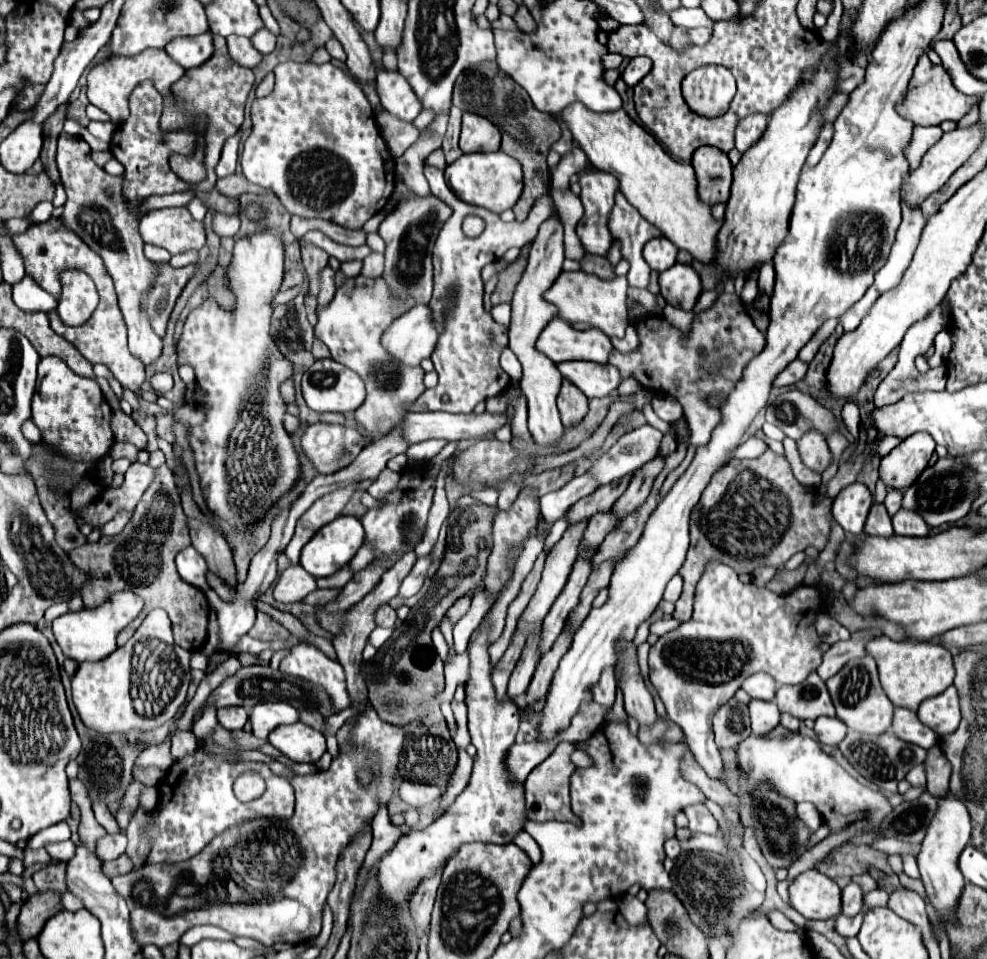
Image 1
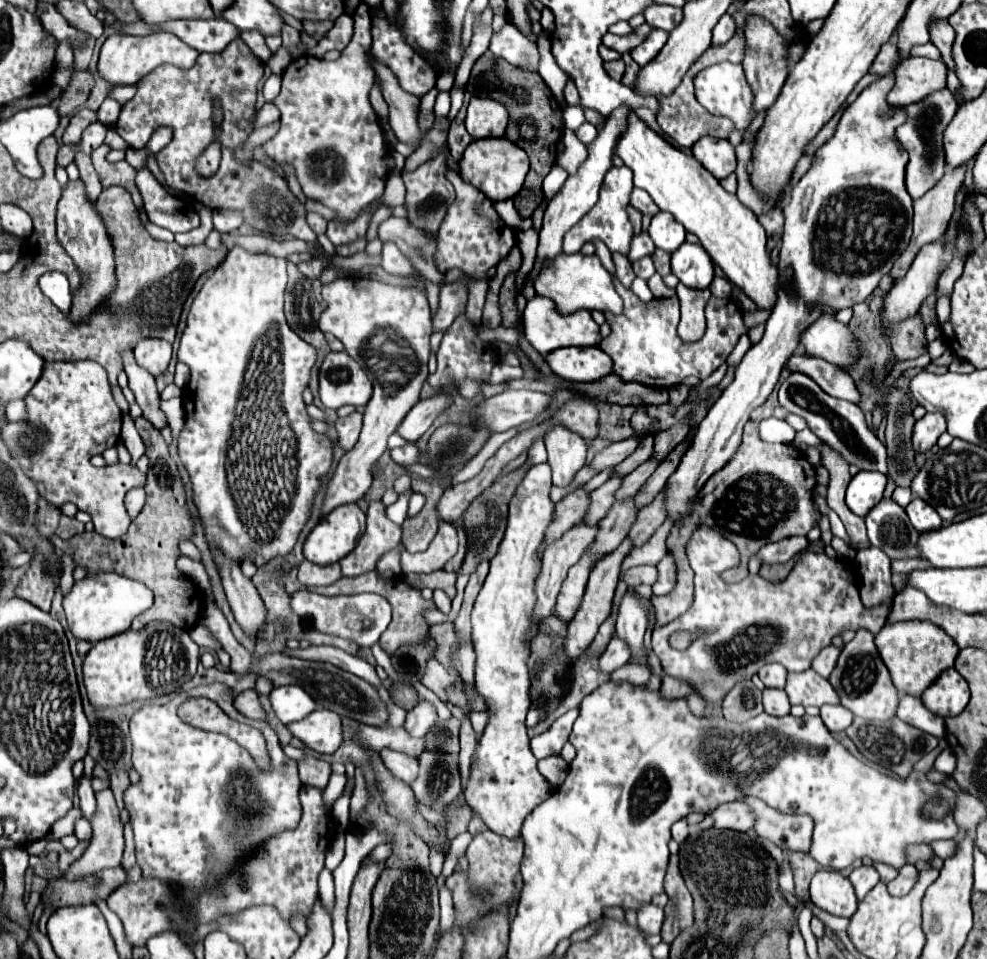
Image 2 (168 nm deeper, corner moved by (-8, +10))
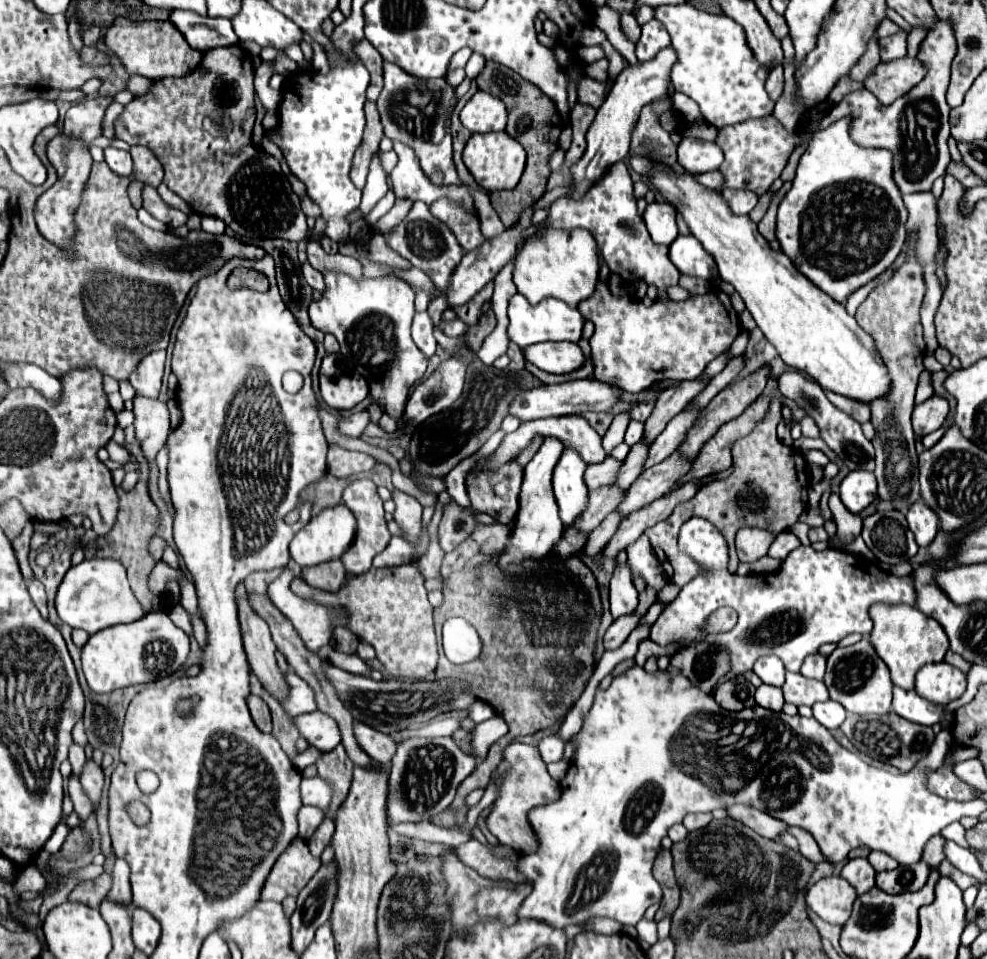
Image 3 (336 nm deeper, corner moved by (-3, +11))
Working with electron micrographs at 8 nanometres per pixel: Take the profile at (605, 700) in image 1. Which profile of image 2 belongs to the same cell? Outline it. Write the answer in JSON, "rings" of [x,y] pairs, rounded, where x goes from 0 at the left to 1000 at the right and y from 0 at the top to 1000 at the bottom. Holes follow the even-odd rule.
{"rings":[[[621,662],[621,666],[617,668],[613,681],[609,683],[609,698],[615,700],[615,702],[621,702],[625,696],[631,696],[635,689],[639,687],[639,677],[637,673],[627,666],[625,662]]]}

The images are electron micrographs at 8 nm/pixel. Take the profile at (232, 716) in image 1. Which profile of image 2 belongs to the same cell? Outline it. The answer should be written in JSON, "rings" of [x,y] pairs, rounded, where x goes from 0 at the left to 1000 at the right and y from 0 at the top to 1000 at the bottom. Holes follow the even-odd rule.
{"rings":[[[256,718],[242,723],[242,725],[238,727],[238,737],[240,737],[246,746],[250,746],[250,748],[254,748],[254,750],[271,752],[271,743],[268,743],[266,735],[262,733],[262,727],[260,727],[260,723],[258,723]]]}

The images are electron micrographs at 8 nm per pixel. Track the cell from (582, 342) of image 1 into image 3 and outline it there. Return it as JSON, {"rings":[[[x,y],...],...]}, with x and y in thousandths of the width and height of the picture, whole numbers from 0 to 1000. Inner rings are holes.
{"rings":[[[521,307],[515,317],[515,350],[519,357],[523,357],[527,363],[533,363],[537,359],[545,357],[586,357],[590,352],[592,342],[592,330],[586,321],[575,319],[573,315],[567,315],[563,311],[553,311],[551,315],[539,319],[533,315],[529,307]]]}

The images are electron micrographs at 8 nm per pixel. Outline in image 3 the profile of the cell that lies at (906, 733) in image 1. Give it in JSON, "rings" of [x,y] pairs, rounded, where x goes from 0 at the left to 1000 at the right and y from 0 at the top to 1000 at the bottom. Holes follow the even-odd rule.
{"rings":[[[906,717],[904,740],[910,747],[934,757],[946,757],[948,753],[952,753],[954,747],[952,736],[932,728],[928,719],[912,719],[912,717]]]}

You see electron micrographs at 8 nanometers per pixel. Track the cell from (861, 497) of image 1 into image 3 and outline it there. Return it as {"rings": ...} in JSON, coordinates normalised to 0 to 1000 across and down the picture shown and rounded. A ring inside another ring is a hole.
{"rings":[[[867,490],[851,503],[851,519],[859,532],[871,536],[888,519],[888,498],[883,492]]]}

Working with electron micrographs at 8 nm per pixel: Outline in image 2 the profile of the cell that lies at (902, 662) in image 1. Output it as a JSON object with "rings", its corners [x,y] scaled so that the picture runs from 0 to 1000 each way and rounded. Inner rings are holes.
{"rings":[[[933,645],[897,650],[895,656],[887,662],[887,673],[891,677],[895,691],[903,702],[909,721],[927,727],[933,727],[933,723],[949,708],[953,700],[966,696],[968,685],[972,681],[970,670],[951,652]]]}

